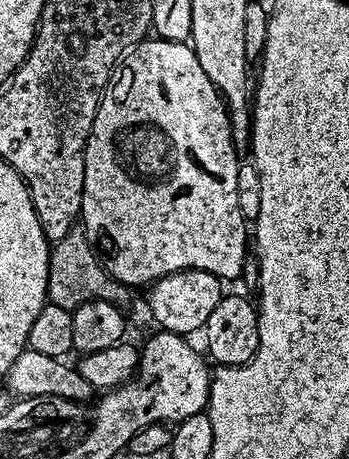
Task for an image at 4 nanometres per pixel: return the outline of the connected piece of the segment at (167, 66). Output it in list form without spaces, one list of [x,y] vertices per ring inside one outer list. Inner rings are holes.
[[[146,39],[134,45],[120,62],[115,80],[106,88],[101,105],[95,115],[95,123],[89,132],[89,142],[85,144],[85,174],[83,175],[83,203],[80,224],[83,226],[91,247],[97,252],[101,266],[117,281],[124,285],[148,287],[160,277],[178,273],[180,269],[202,269],[222,279],[240,278],[245,272],[245,217],[241,214],[243,199],[237,194],[237,167],[239,151],[233,145],[229,126],[229,110],[216,87],[207,79],[207,71],[199,67],[192,44],[184,41],[162,41]]]

